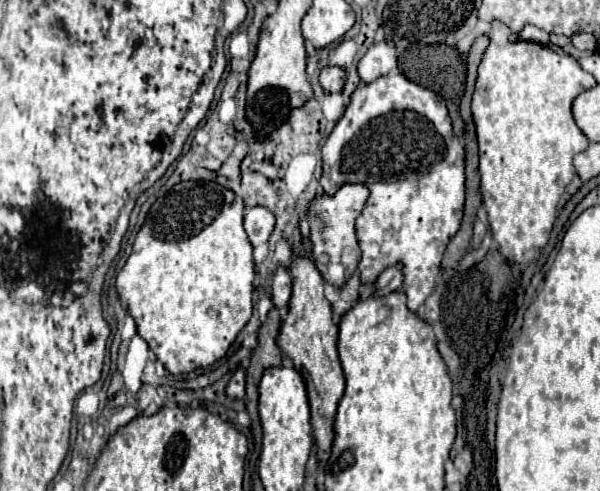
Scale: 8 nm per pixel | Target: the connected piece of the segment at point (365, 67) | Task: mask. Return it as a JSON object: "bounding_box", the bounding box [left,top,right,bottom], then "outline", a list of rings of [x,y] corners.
{"bounding_box":[357,40,397,84],"outline":[[[383,40],[373,44],[357,64],[357,72],[359,72],[359,78],[363,84],[371,84],[379,76],[389,74],[395,68],[397,68],[395,46],[383,42]]]}

